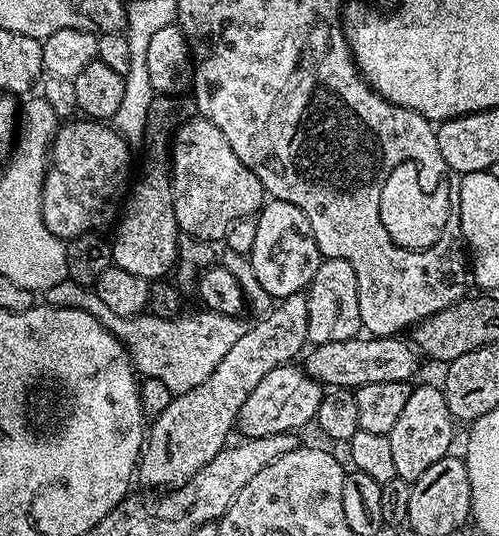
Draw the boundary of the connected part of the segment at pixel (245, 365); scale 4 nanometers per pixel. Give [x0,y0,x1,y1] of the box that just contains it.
[135,292,309,486]

